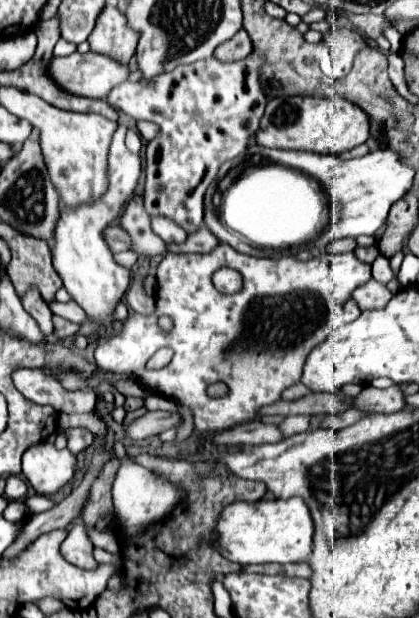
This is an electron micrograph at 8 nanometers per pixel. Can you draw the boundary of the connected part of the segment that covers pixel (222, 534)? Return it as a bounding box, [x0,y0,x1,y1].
[215,498,313,564]

